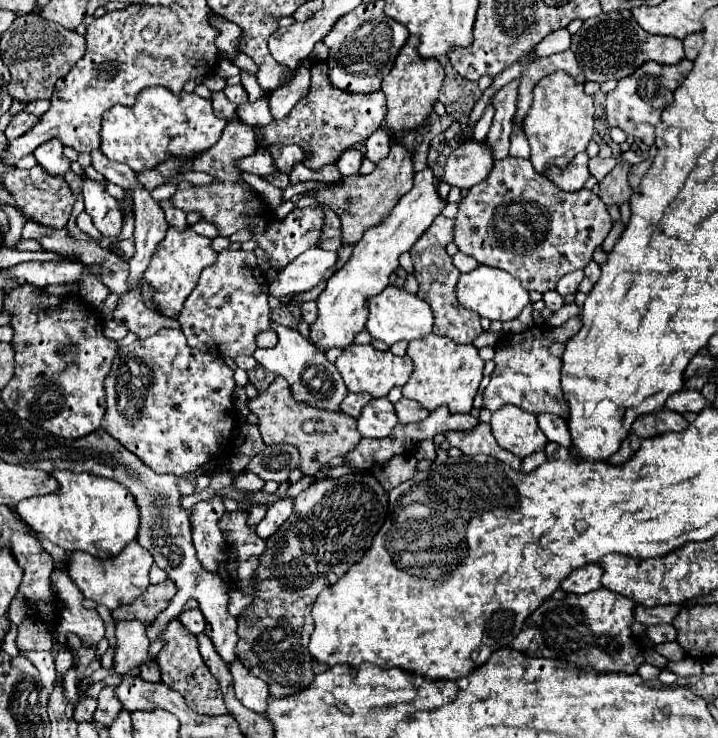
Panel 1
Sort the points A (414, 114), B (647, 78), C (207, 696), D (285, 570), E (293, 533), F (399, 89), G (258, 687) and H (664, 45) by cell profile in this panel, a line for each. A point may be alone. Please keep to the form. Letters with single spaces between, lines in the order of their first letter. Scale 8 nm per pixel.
A F
B
C
D E
G
H

